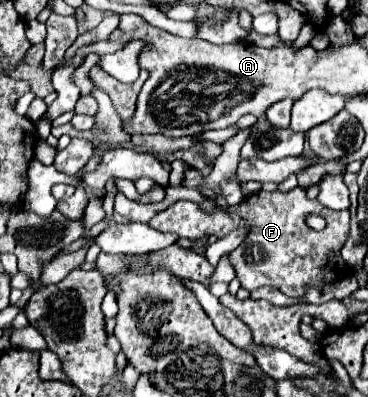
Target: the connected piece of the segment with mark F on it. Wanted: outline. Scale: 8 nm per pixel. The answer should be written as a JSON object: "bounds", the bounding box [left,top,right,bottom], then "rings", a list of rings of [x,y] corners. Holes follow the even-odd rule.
{"bounds":[148,186,348,298],"rings":[[[296,186],[290,192],[260,192],[244,198],[236,206],[228,206],[226,210],[216,206],[212,212],[202,210],[194,202],[178,200],[166,210],[154,214],[148,226],[164,234],[178,234],[190,240],[198,240],[210,234],[216,238],[224,238],[232,230],[246,228],[248,236],[244,238],[244,242],[228,254],[240,286],[250,292],[262,286],[272,286],[286,296],[300,298],[306,292],[306,284],[320,286],[326,282],[324,268],[328,264],[328,258],[338,254],[338,250],[342,248],[348,232],[348,222],[348,210],[330,210],[318,204],[318,200],[308,200],[304,188]],[[310,214],[322,216],[326,220],[326,228],[320,232],[312,230],[306,224],[306,216]]]}

